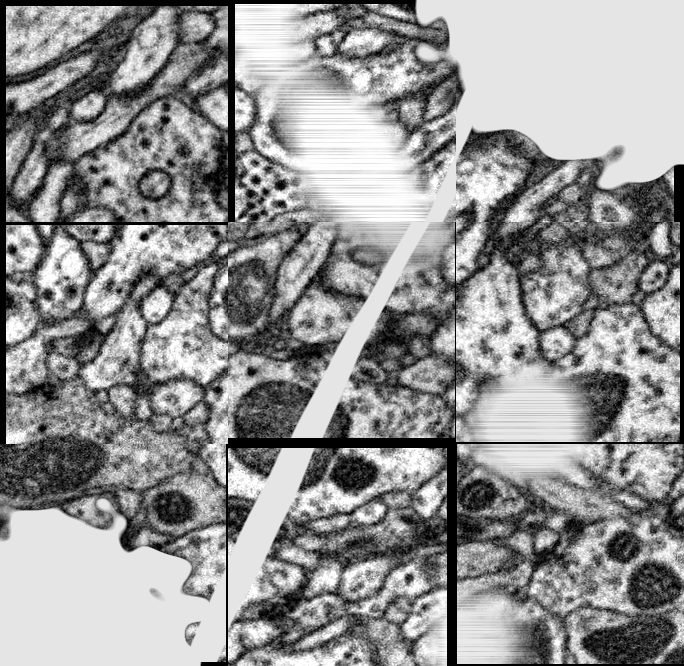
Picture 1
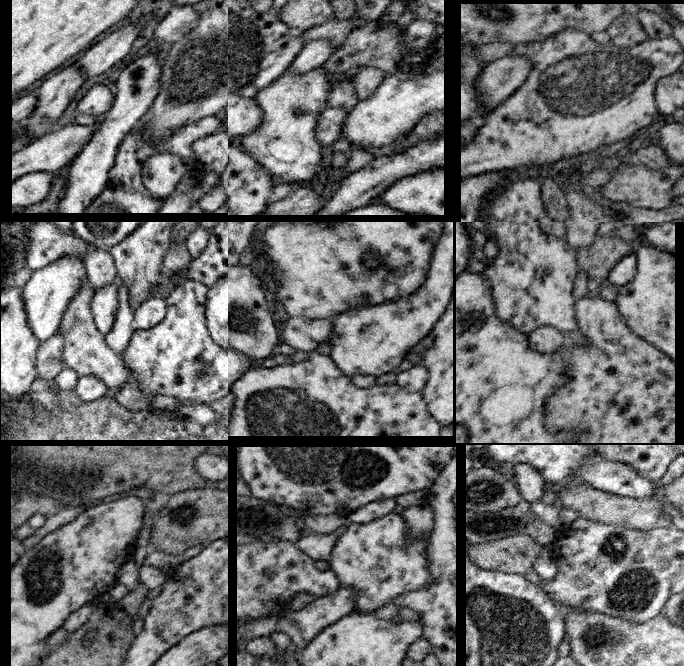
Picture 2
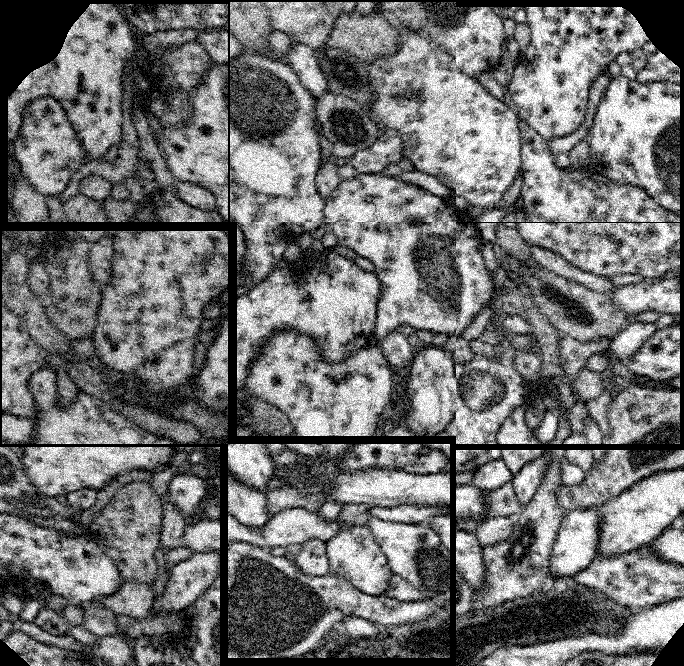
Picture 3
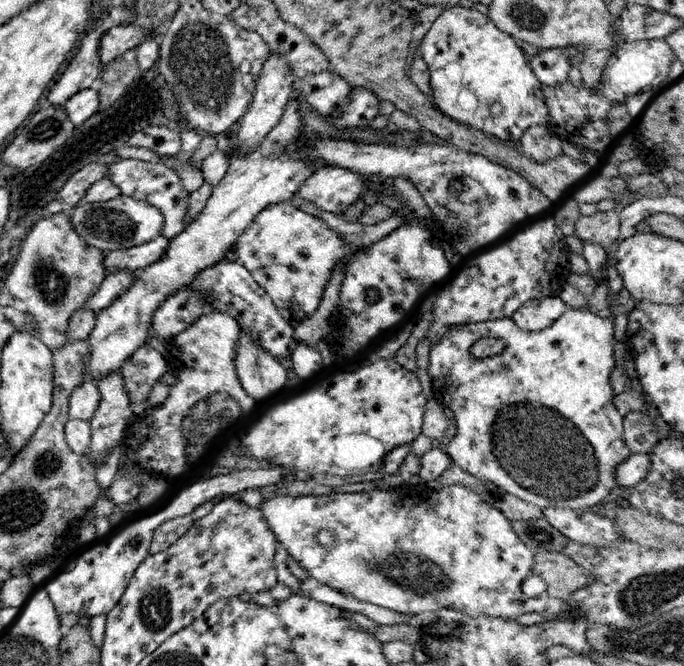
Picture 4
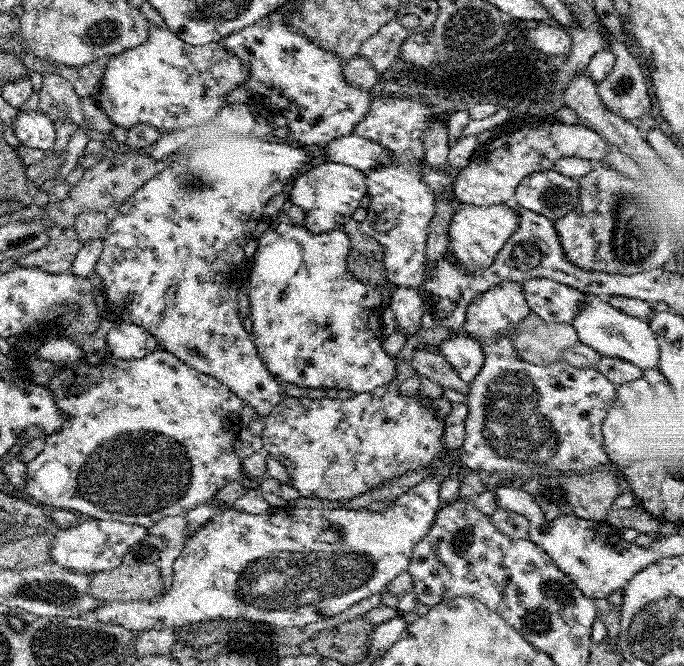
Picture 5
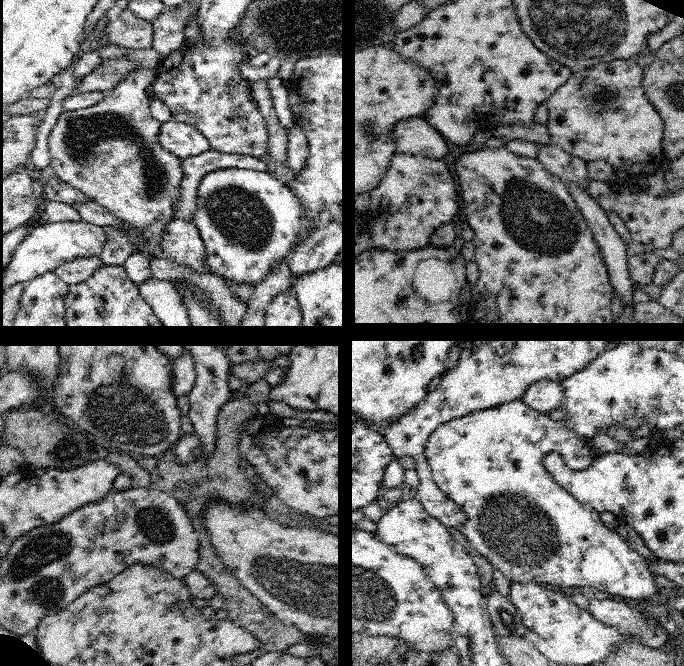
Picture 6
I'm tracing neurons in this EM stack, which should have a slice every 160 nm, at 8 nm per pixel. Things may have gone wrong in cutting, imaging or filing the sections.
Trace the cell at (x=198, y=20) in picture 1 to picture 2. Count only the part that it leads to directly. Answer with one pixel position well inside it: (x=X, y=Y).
(x=179, y=20)

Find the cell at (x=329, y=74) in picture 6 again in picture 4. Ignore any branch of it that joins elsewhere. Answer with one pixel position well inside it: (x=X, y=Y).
(x=287, y=252)

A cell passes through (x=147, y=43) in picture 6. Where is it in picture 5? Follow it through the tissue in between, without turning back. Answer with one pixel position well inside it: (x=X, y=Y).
(x=624, y=91)

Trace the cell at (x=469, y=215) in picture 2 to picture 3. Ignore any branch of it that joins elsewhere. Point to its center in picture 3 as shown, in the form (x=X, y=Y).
(x=336, y=301)

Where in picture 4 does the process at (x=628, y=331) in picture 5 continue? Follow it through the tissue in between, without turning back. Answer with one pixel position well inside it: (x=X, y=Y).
(x=251, y=185)

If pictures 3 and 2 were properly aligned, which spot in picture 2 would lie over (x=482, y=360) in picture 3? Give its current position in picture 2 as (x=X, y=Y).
(x=218, y=404)

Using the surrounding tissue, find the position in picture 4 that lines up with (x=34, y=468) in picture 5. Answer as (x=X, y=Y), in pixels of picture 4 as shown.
(x=634, y=447)

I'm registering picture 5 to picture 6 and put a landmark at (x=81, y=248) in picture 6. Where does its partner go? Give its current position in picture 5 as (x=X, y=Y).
(x=618, y=343)

